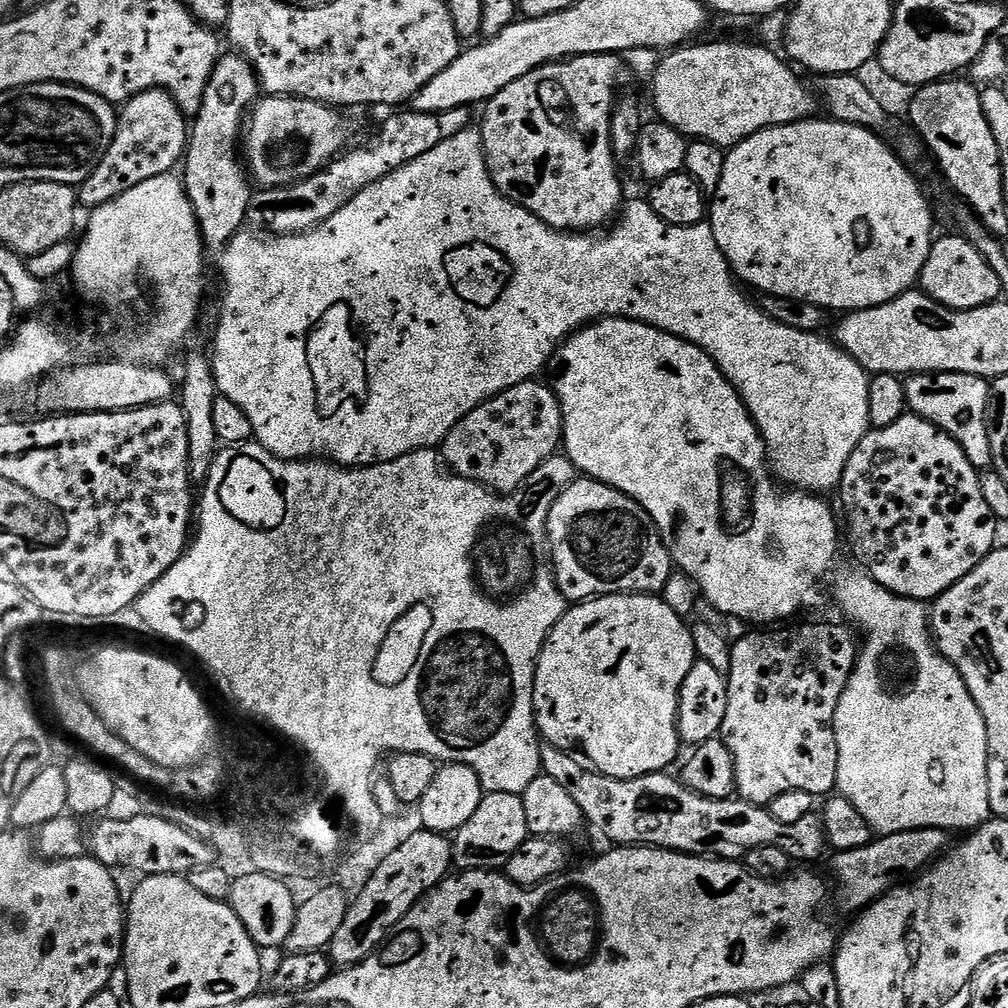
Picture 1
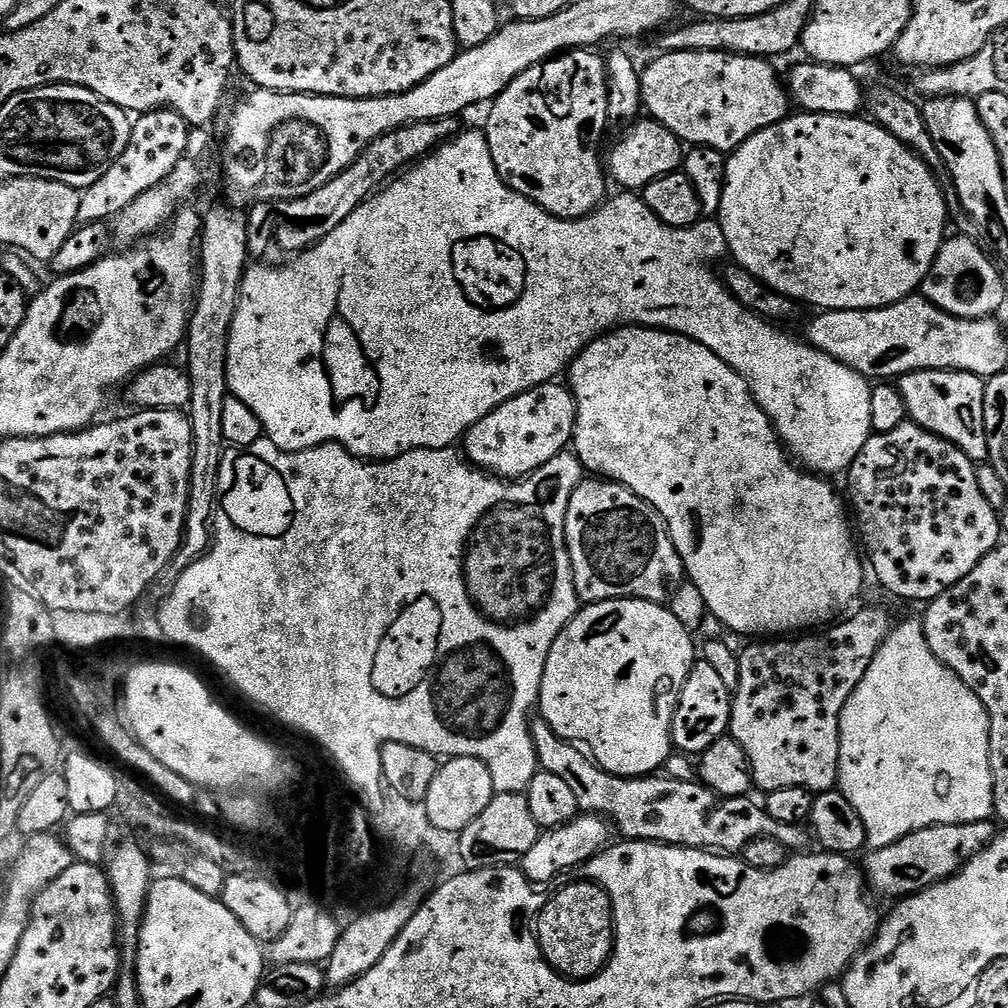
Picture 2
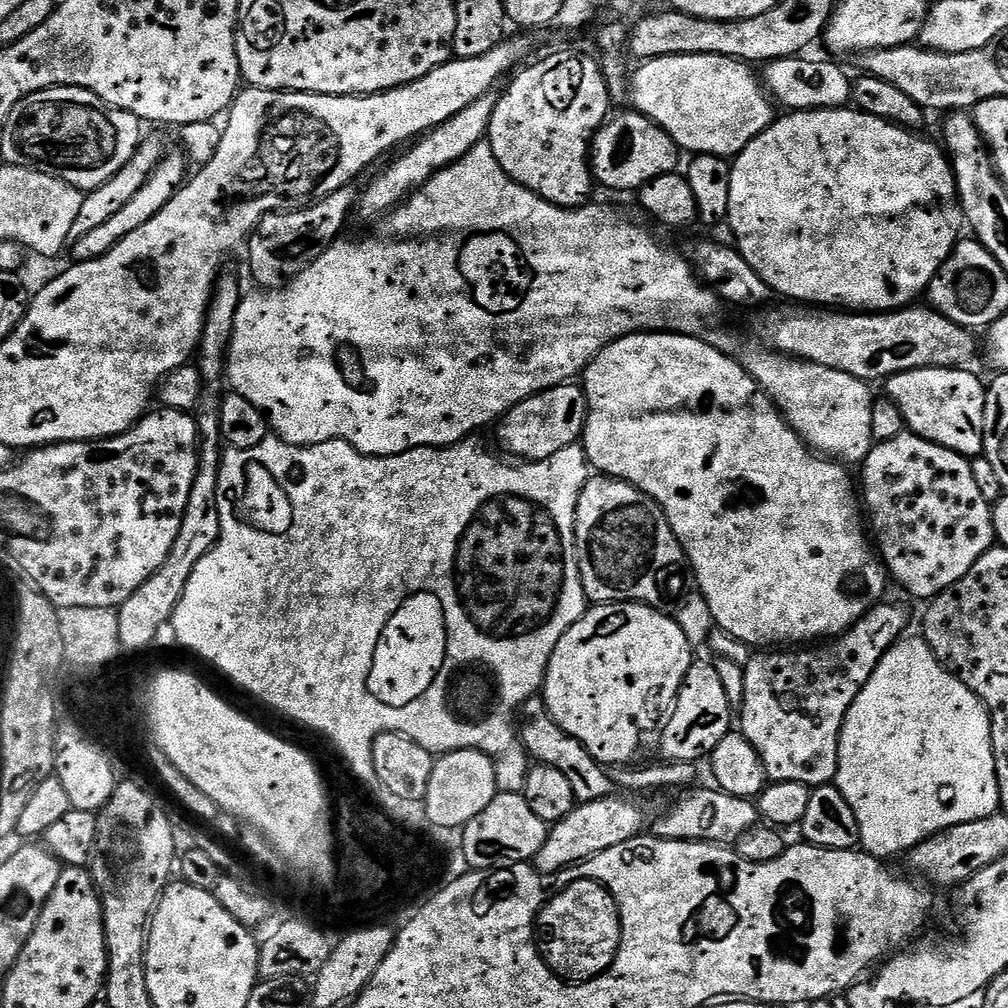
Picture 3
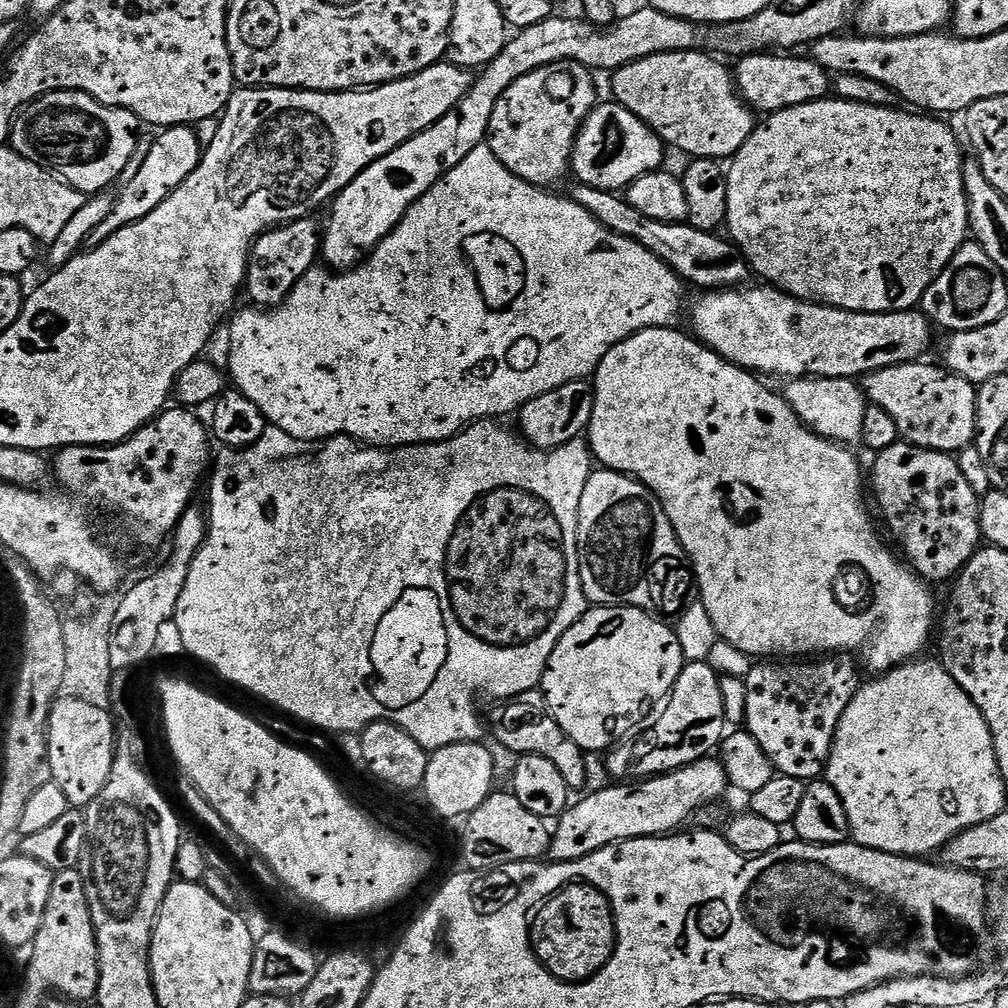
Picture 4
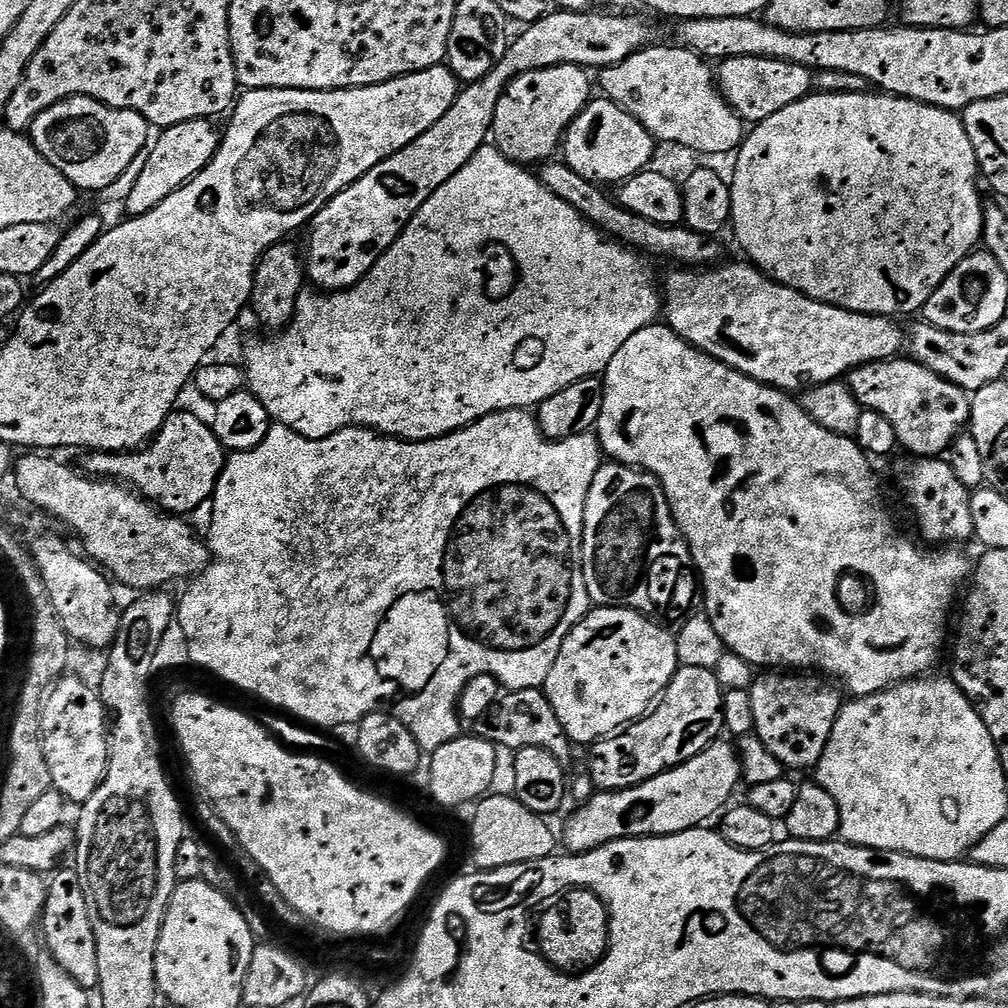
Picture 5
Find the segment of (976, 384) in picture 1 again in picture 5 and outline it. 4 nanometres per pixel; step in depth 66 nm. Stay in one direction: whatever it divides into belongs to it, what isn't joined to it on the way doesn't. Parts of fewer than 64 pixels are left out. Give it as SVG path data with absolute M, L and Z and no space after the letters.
M911 358L883 360L880 364L853 368L846 383L861 409L882 414L882 418L890 421L897 445L913 452L913 457L943 457L957 436L969 427L972 415L969 393Z

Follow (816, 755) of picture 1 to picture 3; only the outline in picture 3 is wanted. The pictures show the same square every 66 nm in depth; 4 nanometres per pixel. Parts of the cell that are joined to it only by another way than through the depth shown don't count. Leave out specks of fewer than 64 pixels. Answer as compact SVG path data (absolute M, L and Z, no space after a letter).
M873 603L861 620L857 620L841 636L827 642L799 650L760 650L750 656L744 665L746 694L744 701L738 705L738 730L748 739L750 746L758 750L758 758L762 758L769 781L802 782L811 789L835 781L840 731L846 714L854 698L858 698L862 686L866 686L870 674L874 674L880 659L896 645L903 637L900 635L908 628L907 610L900 604L888 603Z

